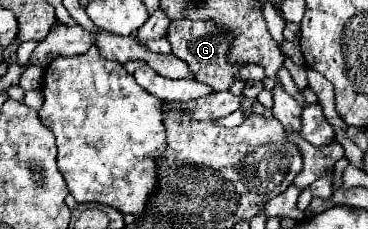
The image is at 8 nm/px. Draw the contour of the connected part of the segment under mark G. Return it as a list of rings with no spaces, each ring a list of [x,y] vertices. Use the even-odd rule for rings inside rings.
[[[175,20],[171,21],[171,26],[167,30],[167,39],[171,44],[171,54],[187,62],[189,72],[197,82],[203,82],[213,88],[213,92],[223,92],[229,90],[231,84],[237,80],[239,70],[245,64],[229,64],[227,54],[231,48],[231,42],[237,34],[221,28],[213,20]]]

